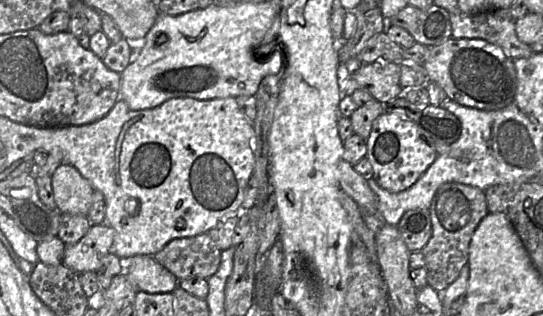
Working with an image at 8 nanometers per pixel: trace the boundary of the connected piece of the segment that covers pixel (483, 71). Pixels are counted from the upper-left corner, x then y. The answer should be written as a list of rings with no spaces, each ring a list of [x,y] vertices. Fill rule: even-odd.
[[[449,38],[429,47],[423,63],[429,81],[440,86],[447,98],[479,110],[499,110],[509,105],[516,93],[513,59],[498,45],[479,38]]]

